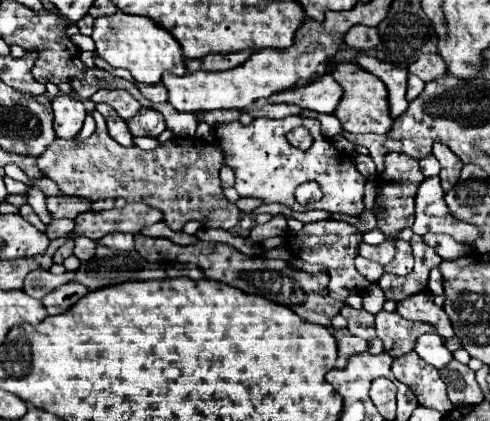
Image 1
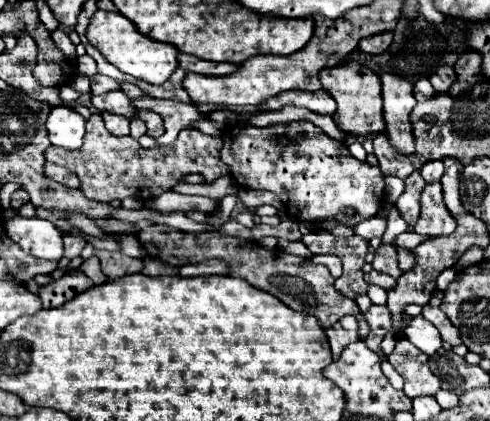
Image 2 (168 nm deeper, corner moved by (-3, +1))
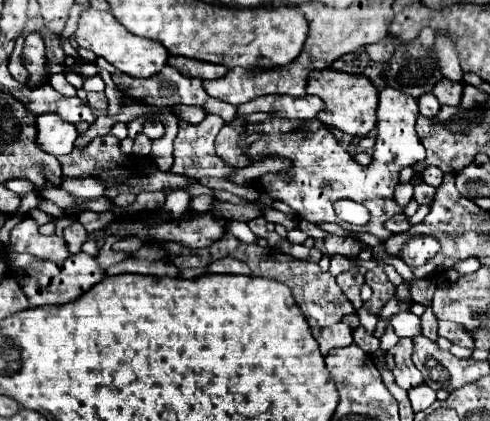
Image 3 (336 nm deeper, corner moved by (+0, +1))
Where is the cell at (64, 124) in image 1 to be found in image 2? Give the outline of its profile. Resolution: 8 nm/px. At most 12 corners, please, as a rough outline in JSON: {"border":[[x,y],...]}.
{"border":[[54,107],[46,129],[52,145],[80,149],[86,119],[72,107]]}

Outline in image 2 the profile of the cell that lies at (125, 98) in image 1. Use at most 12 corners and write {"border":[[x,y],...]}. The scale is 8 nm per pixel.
{"border":[[124,91],[92,95],[98,113],[134,119],[134,107]]}

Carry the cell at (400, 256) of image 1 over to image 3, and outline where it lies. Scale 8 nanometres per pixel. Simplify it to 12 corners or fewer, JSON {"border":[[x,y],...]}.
{"border":[[399,183],[395,203],[405,209],[413,197],[413,185]]}

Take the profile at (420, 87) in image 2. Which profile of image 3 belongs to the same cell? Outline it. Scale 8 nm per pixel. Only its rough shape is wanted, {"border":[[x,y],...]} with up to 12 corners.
{"border":[[431,91],[419,97],[419,111],[425,117],[437,115],[441,103]]}

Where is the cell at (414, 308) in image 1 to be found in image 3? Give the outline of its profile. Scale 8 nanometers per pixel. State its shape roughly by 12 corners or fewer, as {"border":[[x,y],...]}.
{"border":[[439,321],[439,335],[453,345],[473,349],[473,339],[461,325]]}

